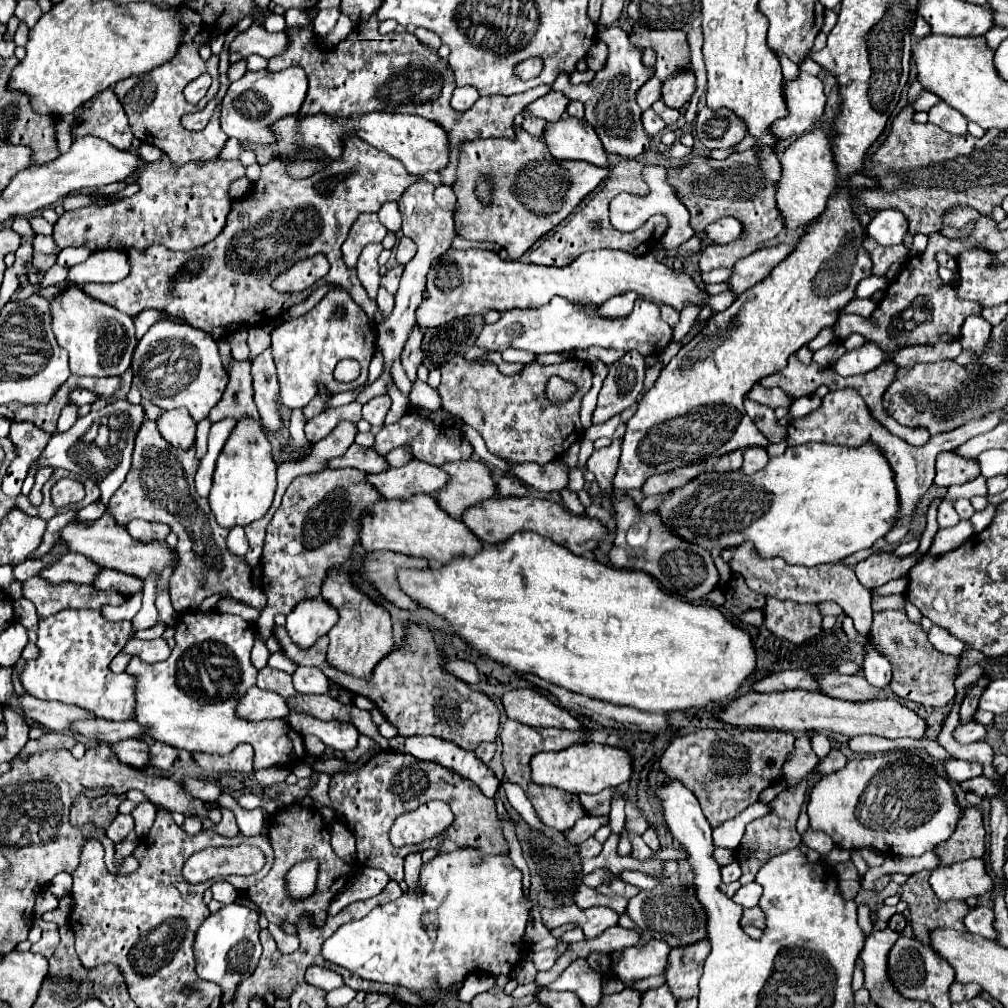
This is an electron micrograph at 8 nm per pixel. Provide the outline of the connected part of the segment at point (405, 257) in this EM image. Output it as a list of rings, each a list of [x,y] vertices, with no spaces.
[[[406,236],[398,238],[398,244],[396,244],[396,260],[400,264],[408,264],[414,258],[414,254],[416,254],[414,242],[410,242],[410,238],[406,238]]]

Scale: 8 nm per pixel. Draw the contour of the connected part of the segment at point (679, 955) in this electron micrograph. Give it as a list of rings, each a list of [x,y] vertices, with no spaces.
[[[708,940],[690,944],[686,948],[670,950],[670,966],[666,966],[664,976],[670,992],[678,1000],[698,996],[698,980],[702,976],[702,966],[708,952],[710,952]]]

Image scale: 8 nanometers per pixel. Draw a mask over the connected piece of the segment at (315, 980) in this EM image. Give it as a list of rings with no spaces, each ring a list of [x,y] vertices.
[[[310,966],[310,970],[306,970],[304,978],[306,978],[308,984],[312,984],[316,988],[322,988],[326,992],[330,992],[334,988],[340,988],[344,984],[340,974],[336,974],[334,970],[322,968],[322,966]]]

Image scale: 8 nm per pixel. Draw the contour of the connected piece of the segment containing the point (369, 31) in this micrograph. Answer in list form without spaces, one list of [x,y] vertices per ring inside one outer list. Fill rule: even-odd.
[[[372,16],[366,24],[360,24],[334,48],[322,48],[316,44],[316,34],[310,28],[286,28],[290,46],[284,54],[268,60],[267,69],[279,72],[290,66],[306,70],[310,86],[302,104],[304,114],[328,112],[328,114],[366,114],[374,110],[382,112],[408,112],[418,114],[440,124],[450,136],[454,150],[464,140],[476,138],[514,138],[514,118],[522,112],[532,98],[540,98],[550,92],[550,86],[538,86],[516,96],[483,96],[466,112],[450,108],[450,96],[456,88],[454,74],[448,62],[438,52],[422,46],[414,34],[392,32],[386,36],[378,34],[378,22]]]

